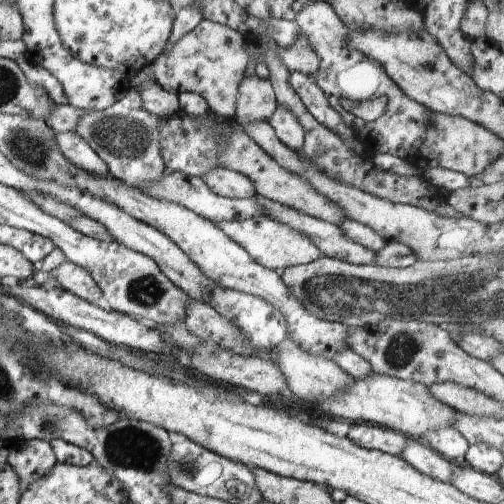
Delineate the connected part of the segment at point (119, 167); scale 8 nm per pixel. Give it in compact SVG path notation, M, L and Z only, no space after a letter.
M145 65L134 76L128 76L129 90L124 98L117 100L106 110L85 112L75 124L74 132L104 160L110 170L110 176L128 185L138 188L148 188L162 180L168 171L160 154L160 117L148 112L141 106L142 96L138 92L138 84L150 82L152 68Z

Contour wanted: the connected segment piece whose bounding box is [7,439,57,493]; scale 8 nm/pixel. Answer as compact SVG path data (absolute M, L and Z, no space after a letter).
M29 439L19 450L9 449L7 460L20 478L22 493L34 480L46 476L57 462L51 443L42 439Z

